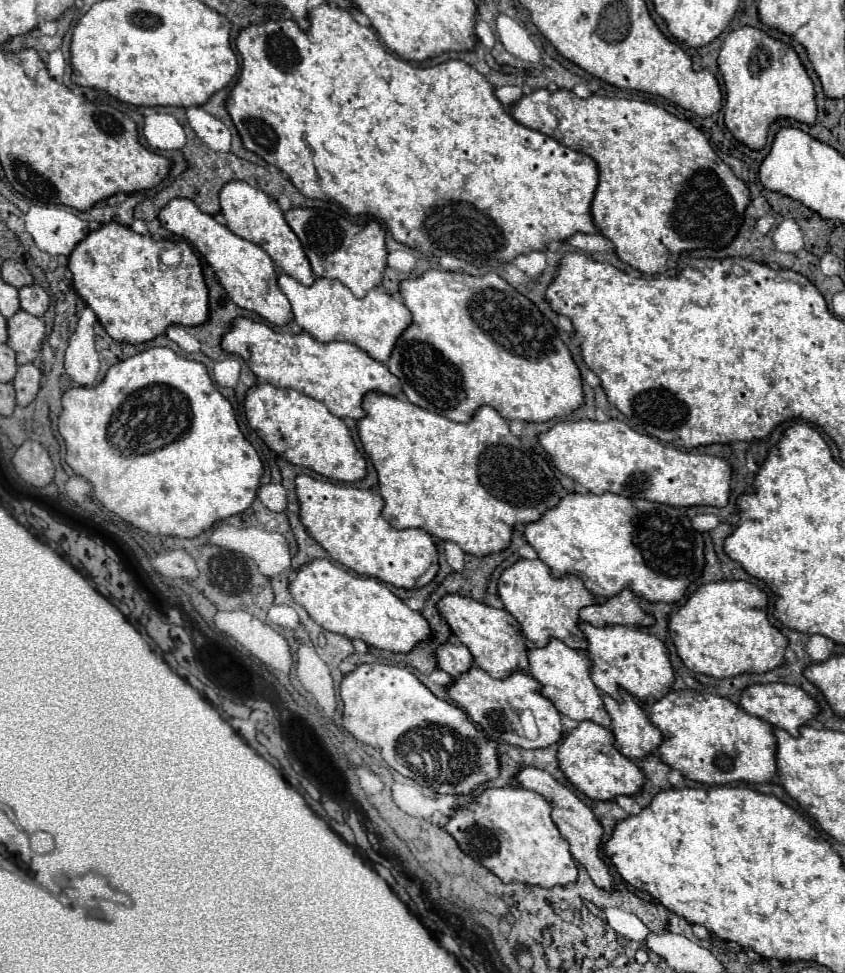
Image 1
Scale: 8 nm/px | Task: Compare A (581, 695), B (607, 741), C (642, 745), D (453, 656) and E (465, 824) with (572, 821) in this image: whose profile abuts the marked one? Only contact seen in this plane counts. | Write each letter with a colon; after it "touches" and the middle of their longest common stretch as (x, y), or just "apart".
A: apart
B: touches (573, 788)
C: apart
D: apart
E: touches (551, 818)

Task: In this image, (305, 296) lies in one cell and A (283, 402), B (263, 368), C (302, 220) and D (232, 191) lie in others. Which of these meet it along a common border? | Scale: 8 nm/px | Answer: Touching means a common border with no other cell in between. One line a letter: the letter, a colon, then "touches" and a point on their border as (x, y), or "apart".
A: apart
B: touches (349, 343)
C: touches (345, 286)
D: touches (297, 280)

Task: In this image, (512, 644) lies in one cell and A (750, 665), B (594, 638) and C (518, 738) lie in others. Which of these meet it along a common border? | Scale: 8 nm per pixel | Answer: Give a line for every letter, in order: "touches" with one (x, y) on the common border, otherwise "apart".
A: apart
B: apart
C: touches (498, 677)

